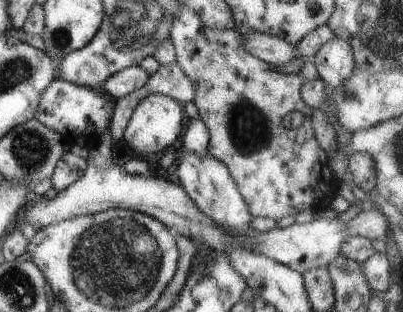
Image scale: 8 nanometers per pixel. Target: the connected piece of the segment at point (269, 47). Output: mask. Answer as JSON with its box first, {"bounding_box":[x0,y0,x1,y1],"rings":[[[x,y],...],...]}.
{"bounding_box":[242,32,295,68],"rings":[[[252,32],[242,37],[245,39],[243,48],[246,53],[271,66],[281,68],[295,59],[295,47],[282,38],[260,32]]]}

